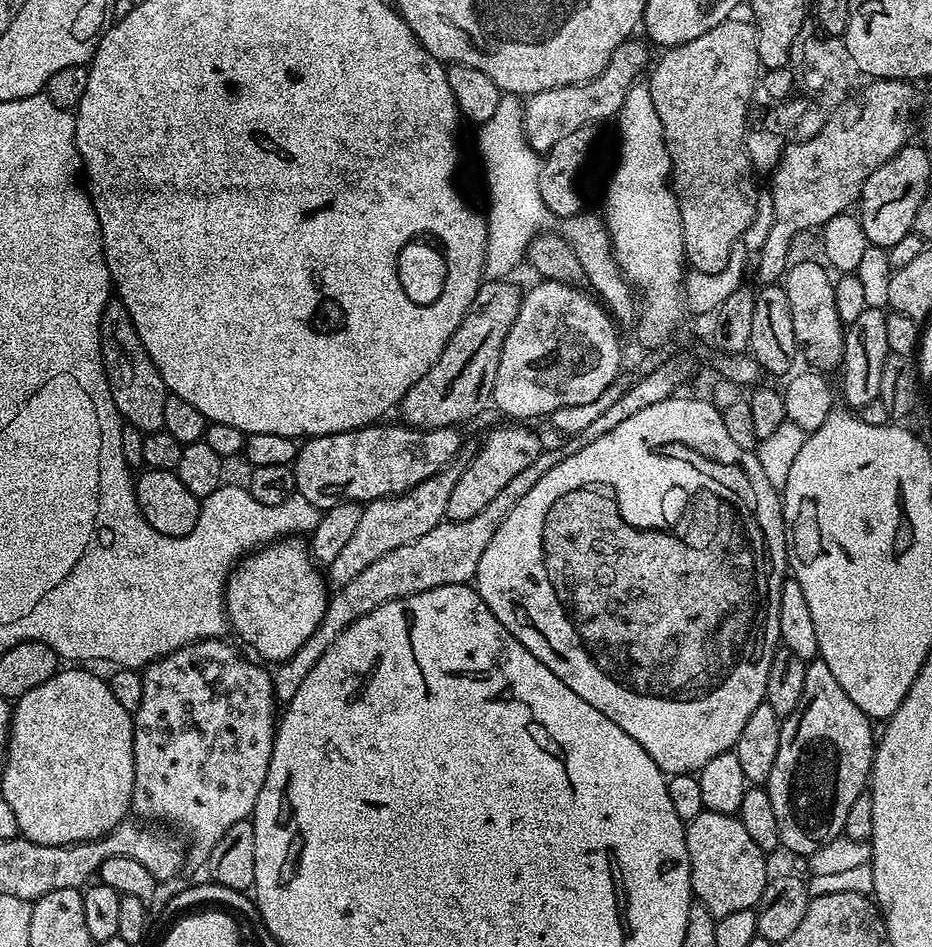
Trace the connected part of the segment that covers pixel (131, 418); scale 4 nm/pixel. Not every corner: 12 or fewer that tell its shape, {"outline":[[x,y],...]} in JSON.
{"outline":[[100,309],[100,353],[121,421],[161,431],[170,393],[130,310]]}

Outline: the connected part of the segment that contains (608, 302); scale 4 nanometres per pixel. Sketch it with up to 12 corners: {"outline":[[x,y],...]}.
{"outline":[[599,215],[563,221],[587,287],[621,326],[638,316]]}

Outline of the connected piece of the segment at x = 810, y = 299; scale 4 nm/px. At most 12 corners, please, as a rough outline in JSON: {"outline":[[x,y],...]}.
{"outline":[[823,263],[782,280],[794,338],[816,370],[841,367],[845,325]]}

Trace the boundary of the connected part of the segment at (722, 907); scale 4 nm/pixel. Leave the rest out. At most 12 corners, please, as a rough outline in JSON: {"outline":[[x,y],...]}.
{"outline":[[739,815],[687,821],[692,895],[717,918],[755,909],[769,857]]}

